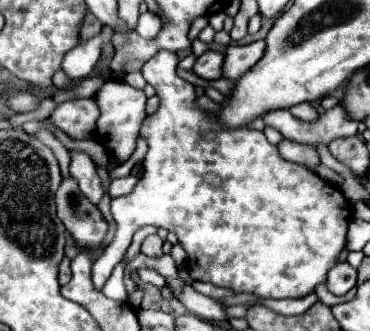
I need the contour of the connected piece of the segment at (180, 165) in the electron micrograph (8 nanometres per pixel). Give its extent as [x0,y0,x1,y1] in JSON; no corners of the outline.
[91,51,353,299]

